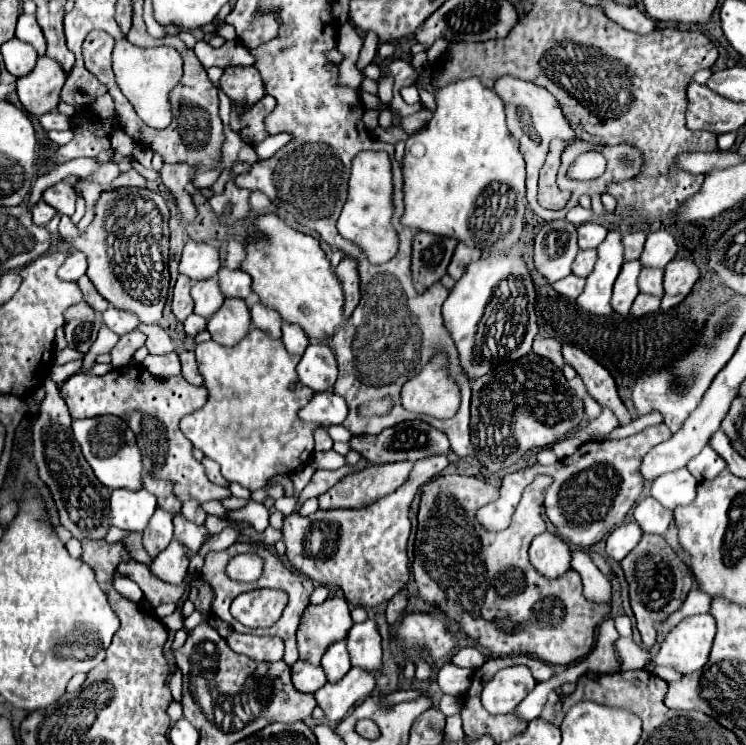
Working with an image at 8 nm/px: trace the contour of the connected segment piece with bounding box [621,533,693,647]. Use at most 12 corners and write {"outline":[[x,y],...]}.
{"outline":[[645,533],[621,561],[647,647],[655,621],[683,605],[685,563]]}

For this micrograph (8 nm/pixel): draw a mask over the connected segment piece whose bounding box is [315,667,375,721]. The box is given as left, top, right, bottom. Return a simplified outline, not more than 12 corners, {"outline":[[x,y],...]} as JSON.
{"outline":[[353,667],[317,693],[327,721],[369,697],[375,677]]}

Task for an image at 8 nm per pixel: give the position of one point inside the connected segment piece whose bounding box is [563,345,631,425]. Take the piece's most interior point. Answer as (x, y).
(598, 381)

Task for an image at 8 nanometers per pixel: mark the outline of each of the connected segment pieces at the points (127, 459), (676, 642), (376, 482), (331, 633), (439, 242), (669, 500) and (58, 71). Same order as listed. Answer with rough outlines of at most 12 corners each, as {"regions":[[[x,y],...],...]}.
{"regions":[[[113,415],[77,419],[73,433],[109,489],[141,489],[133,431]],[[685,617],[653,661],[683,675],[707,663],[715,619]],[[413,463],[369,465],[319,495],[319,509],[359,509],[405,483]],[[343,597],[309,605],[297,629],[299,659],[319,665],[353,619]],[[413,237],[411,273],[419,293],[447,273],[455,239]],[[683,467],[657,477],[651,495],[667,509],[689,505],[697,481]],[[53,59],[17,79],[23,109],[41,117],[59,105],[65,83]]]}

